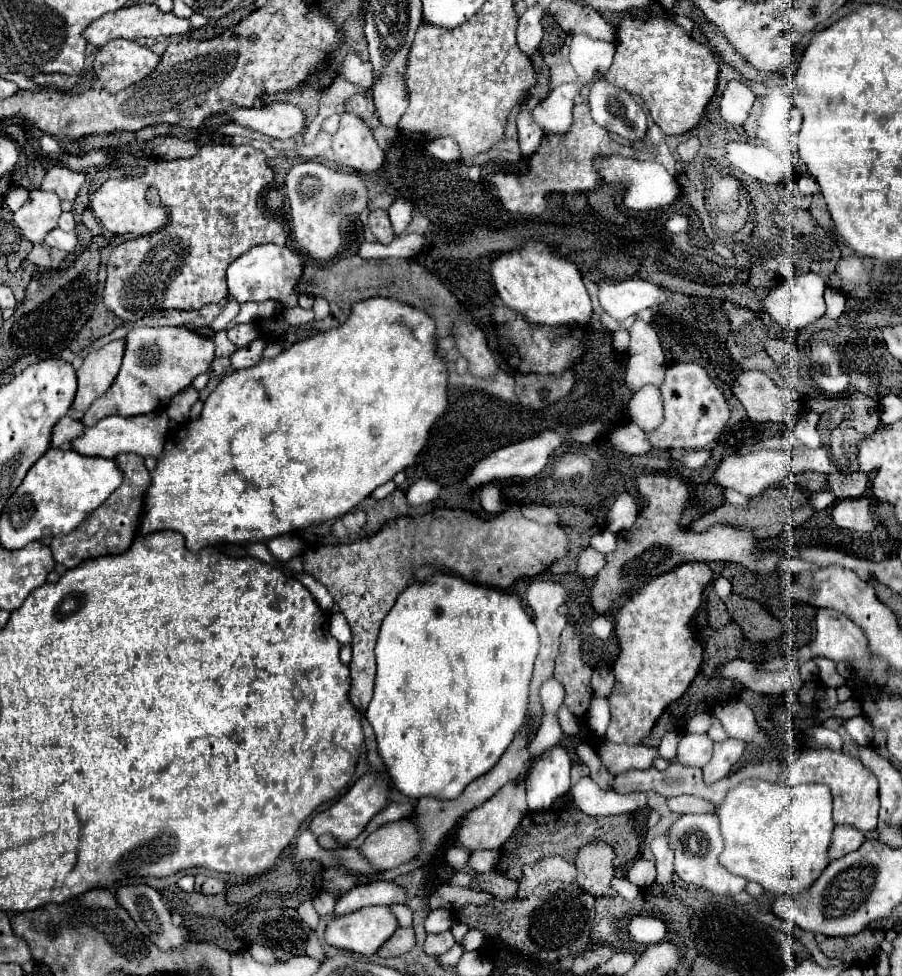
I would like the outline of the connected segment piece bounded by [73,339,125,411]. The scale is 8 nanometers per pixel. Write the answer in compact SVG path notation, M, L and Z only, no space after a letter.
M125 339L111 341L105 347L91 351L81 369L77 371L79 389L73 401L73 407L79 411L87 411L89 405L101 397L109 385L113 385L119 369L121 369L121 357L125 353Z

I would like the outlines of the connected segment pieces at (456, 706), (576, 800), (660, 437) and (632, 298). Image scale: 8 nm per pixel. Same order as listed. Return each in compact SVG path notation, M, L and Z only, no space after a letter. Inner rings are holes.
M439 573L429 583L413 583L409 585L389 611L389 615L381 623L379 641L375 647L377 655L377 677L375 677L375 693L365 709L365 717L371 723L377 739L379 755L387 767L387 773L393 781L393 787L401 791L407 797L435 797L435 799L455 799L463 793L465 785L475 781L477 777L489 773L493 765L499 761L499 757L505 753L505 749L511 745L513 737L517 735L517 729L525 723L527 717L527 705L529 705L529 691L531 691L531 677L533 677L533 663L539 649L539 637L533 621L523 611L519 597L501 593L491 587L481 587L463 581L461 577Z
M583 777L577 785L571 787L565 801L573 803L587 815L619 815L619 813L633 813L647 805L645 793L627 793L619 795L615 791L599 789L591 777Z
M675 363L667 367L661 393L665 419L663 425L653 435L649 435L649 441L657 449L703 449L721 435L729 421L729 405L723 393L697 363Z
M599 279L597 281L597 297L599 305L605 313L609 313L615 321L623 323L625 319L637 315L641 309L649 309L665 301L665 291L643 279Z

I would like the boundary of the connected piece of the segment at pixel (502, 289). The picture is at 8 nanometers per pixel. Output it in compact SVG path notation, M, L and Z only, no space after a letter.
M527 243L523 249L501 255L491 263L493 281L505 307L517 311L527 323L547 327L585 327L591 321L591 301L573 263L549 261L545 243Z

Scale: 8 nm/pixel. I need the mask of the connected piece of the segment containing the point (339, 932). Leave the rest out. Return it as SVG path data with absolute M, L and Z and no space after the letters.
M375 905L333 917L325 929L325 943L371 957L393 935L397 919L387 907Z

